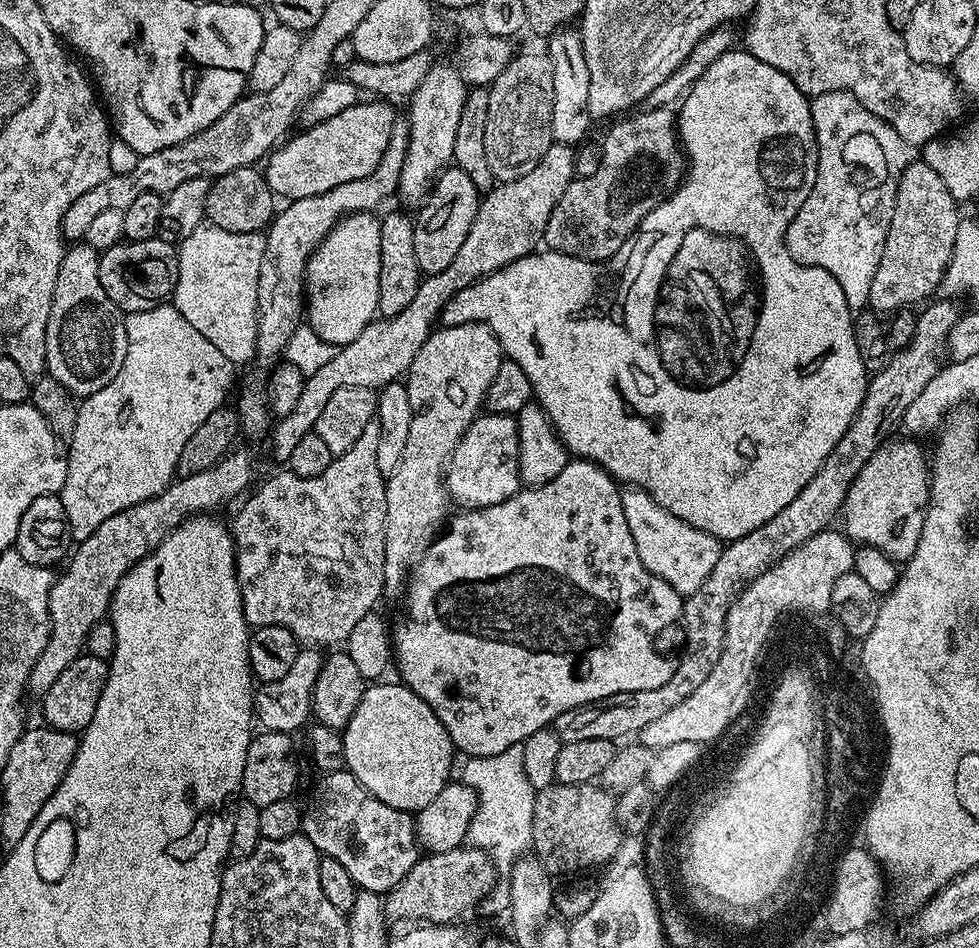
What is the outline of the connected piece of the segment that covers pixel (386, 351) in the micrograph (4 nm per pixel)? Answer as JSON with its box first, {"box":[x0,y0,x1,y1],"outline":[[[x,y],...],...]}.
{"box":[270,142,576,462],"outline":[[[553,142],[546,154],[542,154],[542,162],[538,162],[530,174],[497,183],[481,199],[474,226],[470,226],[470,234],[466,234],[466,242],[462,242],[454,262],[438,274],[425,275],[418,286],[418,294],[414,294],[406,310],[387,318],[373,318],[354,342],[337,347],[334,358],[330,358],[326,366],[306,377],[298,406],[294,406],[290,414],[279,417],[270,433],[272,448],[280,462],[287,462],[296,443],[315,429],[326,402],[330,402],[330,397],[342,390],[342,386],[366,386],[379,390],[387,384],[397,383],[432,335],[442,306],[446,306],[458,290],[466,290],[466,286],[483,280],[491,272],[537,251],[544,238],[546,222],[550,222],[550,214],[554,214],[554,206],[558,206],[558,198],[566,194],[566,186],[576,176],[575,157],[575,151],[569,145]]]}

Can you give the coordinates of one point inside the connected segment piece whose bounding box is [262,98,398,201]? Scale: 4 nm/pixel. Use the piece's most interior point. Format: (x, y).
(350, 145)

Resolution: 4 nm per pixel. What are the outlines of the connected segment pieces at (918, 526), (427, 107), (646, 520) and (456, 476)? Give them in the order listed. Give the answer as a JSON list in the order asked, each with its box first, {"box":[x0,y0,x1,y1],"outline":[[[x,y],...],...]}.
[{"box":[842,438,930,562],"outline":[[[889,438],[883,446],[862,466],[858,478],[850,486],[844,499],[842,509],[842,531],[849,540],[857,545],[876,547],[895,562],[909,560],[918,546],[918,538],[922,538],[922,526],[928,513],[928,493],[930,491],[930,460],[920,449],[921,441],[916,438],[903,438],[896,440]]]},{"box":[398,63,469,209],"outline":[[[433,63],[422,78],[422,86],[407,101],[408,149],[406,162],[402,164],[402,178],[398,189],[398,200],[409,209],[419,209],[428,198],[437,176],[453,163],[454,134],[462,118],[462,106],[468,97],[469,85],[465,84],[459,71],[448,64]]]},{"box":[620,487,722,598],"outline":[[[625,487],[621,491],[620,497],[622,498],[622,510],[626,514],[626,526],[630,526],[630,535],[634,537],[634,546],[638,550],[638,558],[642,558],[642,566],[646,566],[646,570],[650,570],[650,574],[662,578],[662,582],[670,582],[670,586],[674,586],[674,590],[682,598],[695,597],[700,591],[702,582],[706,582],[706,578],[710,578],[710,570],[714,570],[714,566],[718,562],[722,547],[721,541],[682,522],[682,518],[674,518],[674,514],[670,514],[670,510],[658,506],[658,502],[654,502],[651,494],[640,488]]]},{"box":[444,411,522,509],"outline":[[[489,411],[477,415],[448,459],[444,486],[449,497],[465,509],[494,506],[519,492],[522,485],[518,474],[516,417]]]}]

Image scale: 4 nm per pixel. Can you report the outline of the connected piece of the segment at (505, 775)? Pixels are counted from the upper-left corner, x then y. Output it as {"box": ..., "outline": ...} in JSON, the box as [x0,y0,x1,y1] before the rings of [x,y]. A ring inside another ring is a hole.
{"box":[462,744,537,870],"outline":[[[522,744],[502,750],[502,754],[465,759],[462,782],[476,792],[476,813],[470,822],[467,843],[482,850],[497,869],[508,870],[529,851],[532,843],[534,802],[537,789],[530,786],[522,766]]]}

